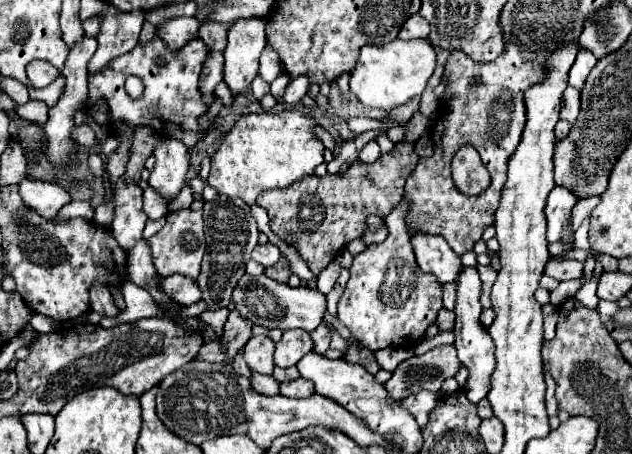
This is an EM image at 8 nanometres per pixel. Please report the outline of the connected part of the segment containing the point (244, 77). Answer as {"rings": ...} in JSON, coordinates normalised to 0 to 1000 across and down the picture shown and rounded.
{"rings":[[[408,37],[377,42],[361,73],[361,104],[354,112],[354,183],[370,209],[396,192],[408,165],[408,126],[421,99],[421,46]]]}

